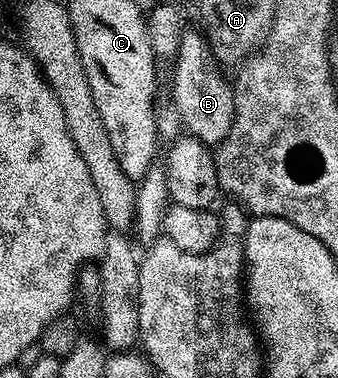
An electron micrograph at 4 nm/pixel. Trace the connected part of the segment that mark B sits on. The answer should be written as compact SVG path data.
M187 30L182 36L174 66L174 107L187 127L189 134L205 143L207 147L217 148L219 143L230 138L234 124L234 89L231 80L226 80L218 70L220 64L201 30Z

